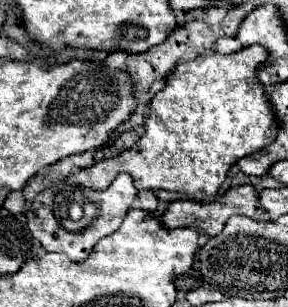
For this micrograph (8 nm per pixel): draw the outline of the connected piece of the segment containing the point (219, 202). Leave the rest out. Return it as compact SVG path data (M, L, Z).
M240 185L240 187L232 187L226 193L214 197L214 201L194 201L194 199L180 199L180 201L172 201L170 207L166 209L166 213L162 215L162 223L168 229L176 229L176 227L192 227L198 233L204 235L218 235L226 221L232 215L246 215L252 219L262 219L258 217L260 213L260 205L258 205L258 191L252 185Z

